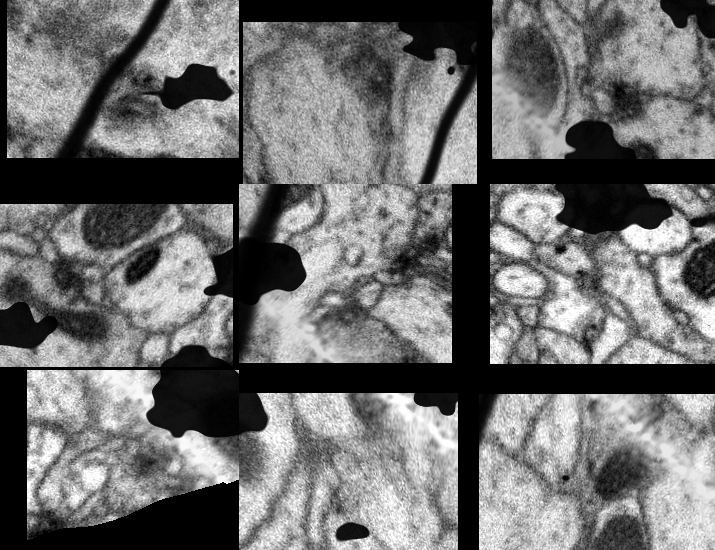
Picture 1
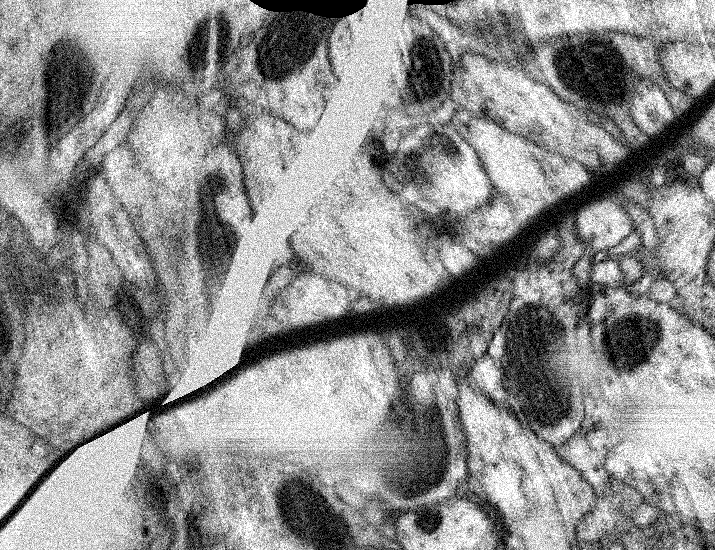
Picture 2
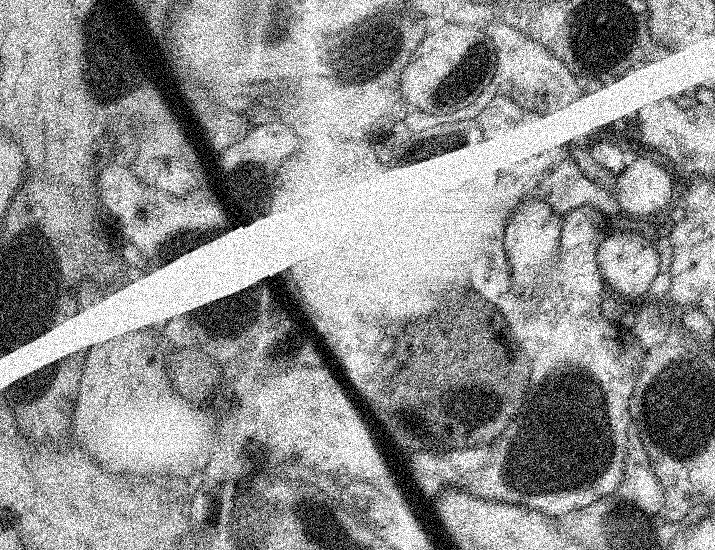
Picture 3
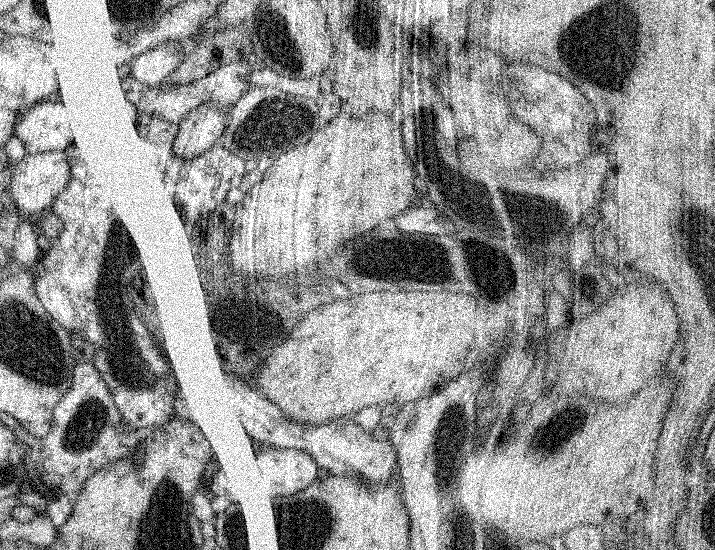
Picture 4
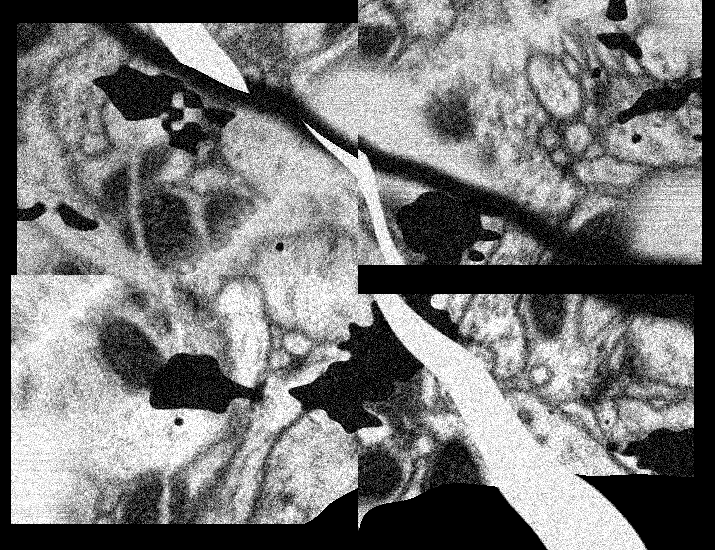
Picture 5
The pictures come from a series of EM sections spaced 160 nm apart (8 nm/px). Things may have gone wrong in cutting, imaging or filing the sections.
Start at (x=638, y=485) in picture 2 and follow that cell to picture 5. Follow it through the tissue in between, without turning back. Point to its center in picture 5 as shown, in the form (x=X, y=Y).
(x=679, y=330)

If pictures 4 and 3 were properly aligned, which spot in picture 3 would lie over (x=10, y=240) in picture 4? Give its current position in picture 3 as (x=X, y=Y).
(x=662, y=308)

